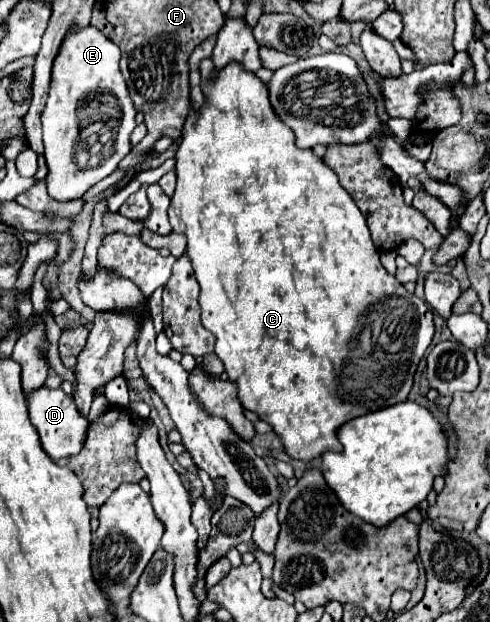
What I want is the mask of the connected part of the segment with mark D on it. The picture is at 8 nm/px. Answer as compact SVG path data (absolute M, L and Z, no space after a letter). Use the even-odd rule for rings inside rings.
M41 387L37 389L37 393L27 395L27 403L29 403L31 423L37 429L39 439L41 439L41 447L53 461L59 461L61 457L77 455L77 451L81 451L81 445L85 443L85 429L89 421L79 415L73 397L65 395L63 389Z

